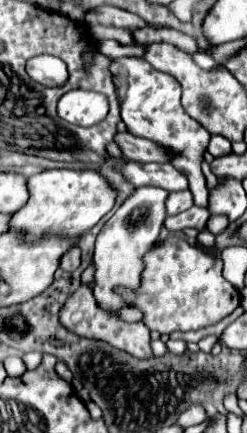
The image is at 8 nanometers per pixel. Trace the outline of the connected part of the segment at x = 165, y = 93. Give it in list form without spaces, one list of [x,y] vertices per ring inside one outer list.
[[[135,57],[115,59],[111,63],[111,73],[121,101],[121,117],[127,123],[129,133],[177,149],[179,155],[173,159],[173,165],[189,179],[189,191],[193,193],[195,205],[207,207],[209,191],[207,191],[205,175],[201,171],[201,159],[209,145],[211,133],[203,129],[193,117],[189,117],[187,111],[183,109],[181,85],[177,83],[177,79],[149,67],[145,59],[135,59]]]

